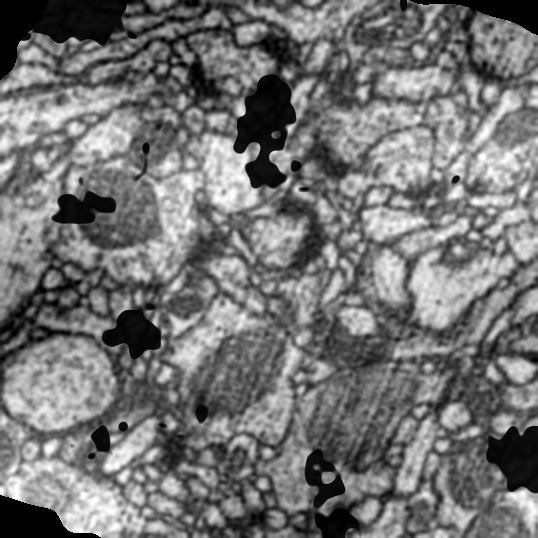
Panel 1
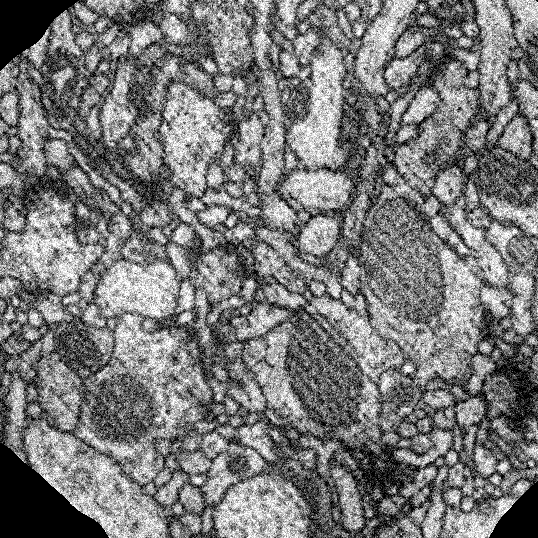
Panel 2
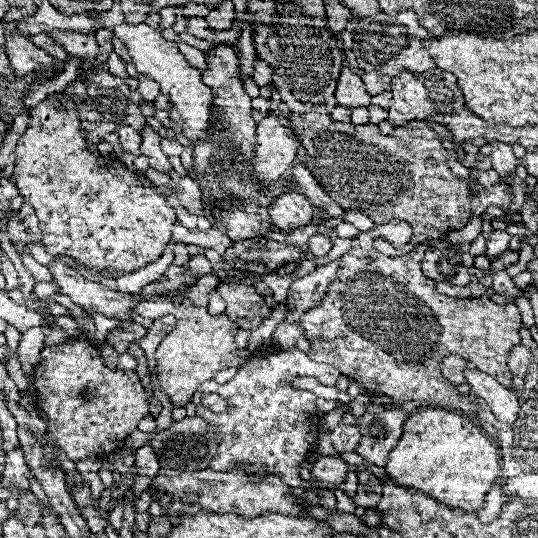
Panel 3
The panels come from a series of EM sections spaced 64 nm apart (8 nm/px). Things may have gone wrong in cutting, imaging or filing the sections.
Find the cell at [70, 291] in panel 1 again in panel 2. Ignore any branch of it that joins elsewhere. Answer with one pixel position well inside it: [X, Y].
[193, 502]

